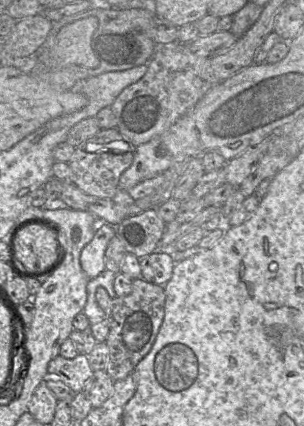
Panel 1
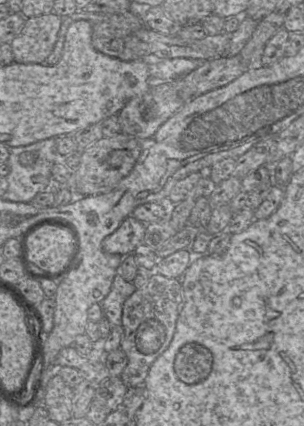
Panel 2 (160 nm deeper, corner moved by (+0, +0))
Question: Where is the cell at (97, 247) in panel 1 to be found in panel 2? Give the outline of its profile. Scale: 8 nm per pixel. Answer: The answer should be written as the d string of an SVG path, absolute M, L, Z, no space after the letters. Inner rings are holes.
M132 216L127 217L120 226L102 242L104 252L126 256L133 254L143 244L146 224Z

